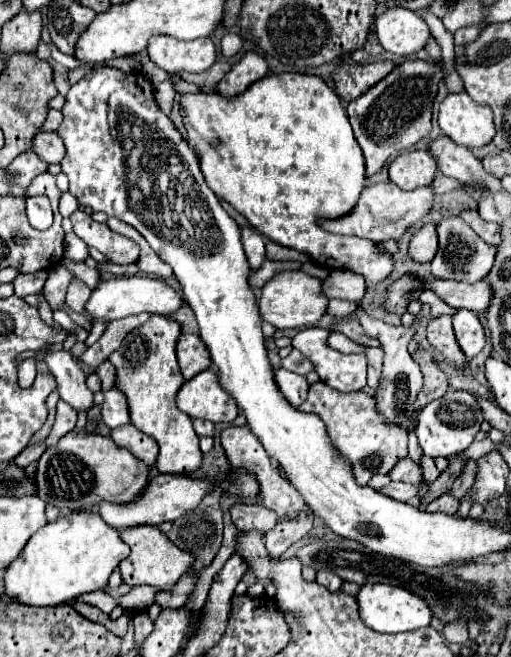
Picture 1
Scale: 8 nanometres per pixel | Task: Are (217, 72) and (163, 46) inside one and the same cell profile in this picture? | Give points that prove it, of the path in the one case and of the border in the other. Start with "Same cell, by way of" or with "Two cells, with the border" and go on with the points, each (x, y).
Two cells, with the border (180, 74), (182, 72), (194, 74), (203, 73), (203, 71), (207, 71), (207, 69), (210, 69), (216, 63), (217, 59)

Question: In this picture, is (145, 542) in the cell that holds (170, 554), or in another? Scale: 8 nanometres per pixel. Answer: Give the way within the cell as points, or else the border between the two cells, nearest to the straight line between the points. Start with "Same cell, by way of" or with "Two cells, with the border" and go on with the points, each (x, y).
Same cell, by way of (157, 552)

